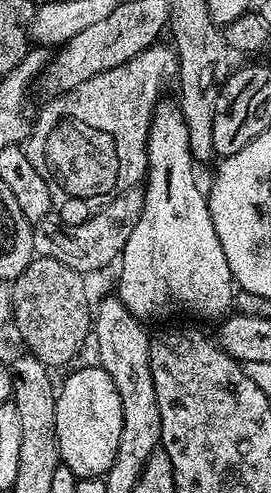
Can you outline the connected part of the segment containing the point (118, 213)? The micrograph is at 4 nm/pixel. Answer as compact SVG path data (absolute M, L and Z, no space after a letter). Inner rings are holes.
M135 186L129 188L126 192L112 201L111 204L105 204L92 218L88 218L79 224L63 224L57 218L47 218L40 223L33 225L32 246L34 247L35 257L43 256L52 258L56 262L64 262L64 266L72 266L72 270L89 274L89 272L98 272L105 264L110 264L121 255L128 238L132 238L132 230L136 230L136 222L140 222L140 214L144 210L144 191L141 187Z

